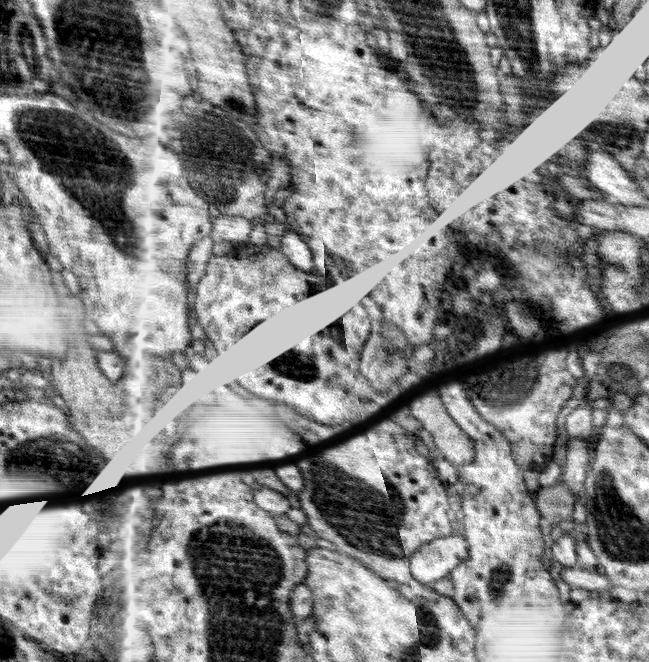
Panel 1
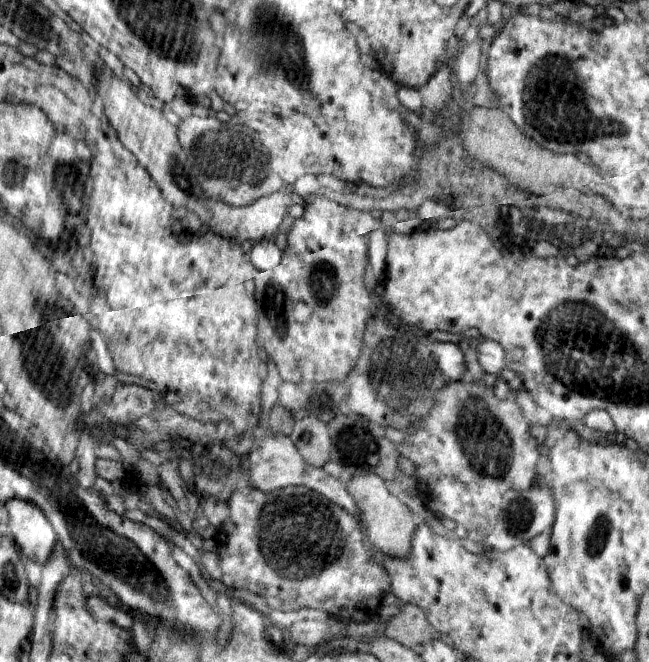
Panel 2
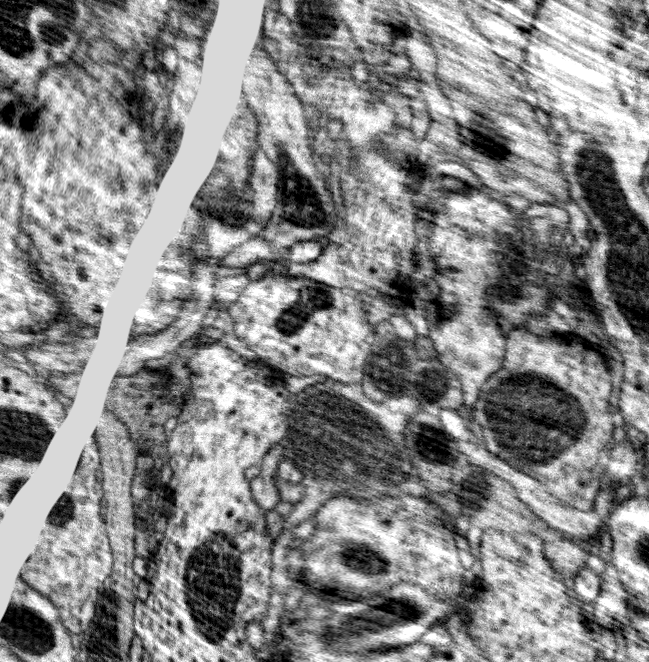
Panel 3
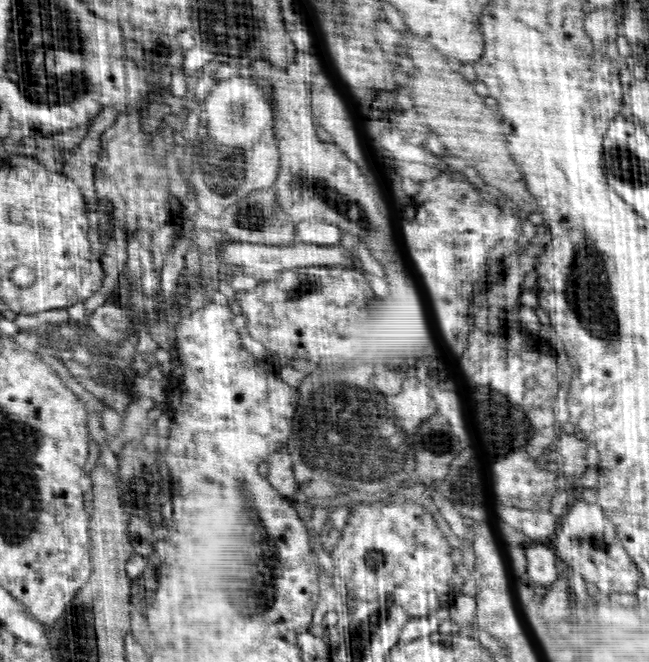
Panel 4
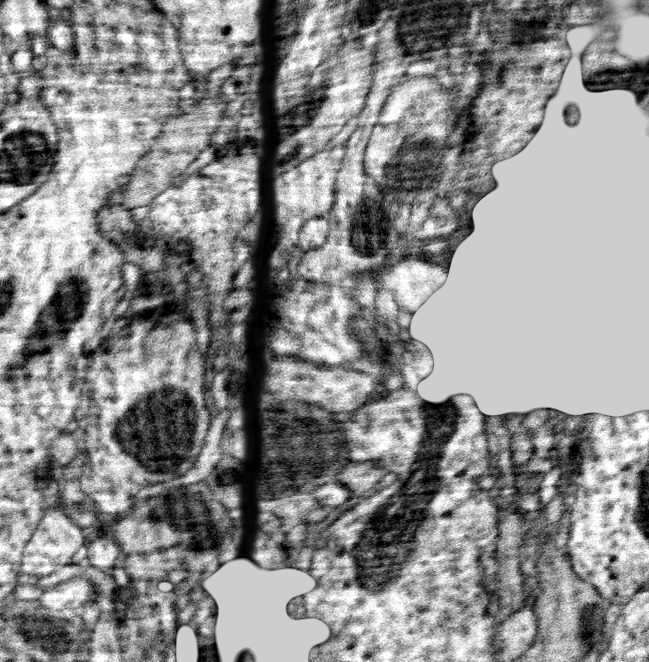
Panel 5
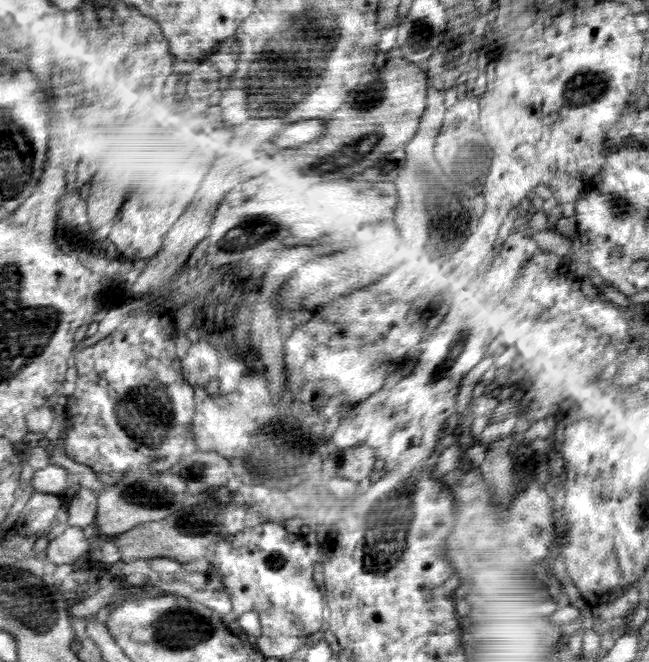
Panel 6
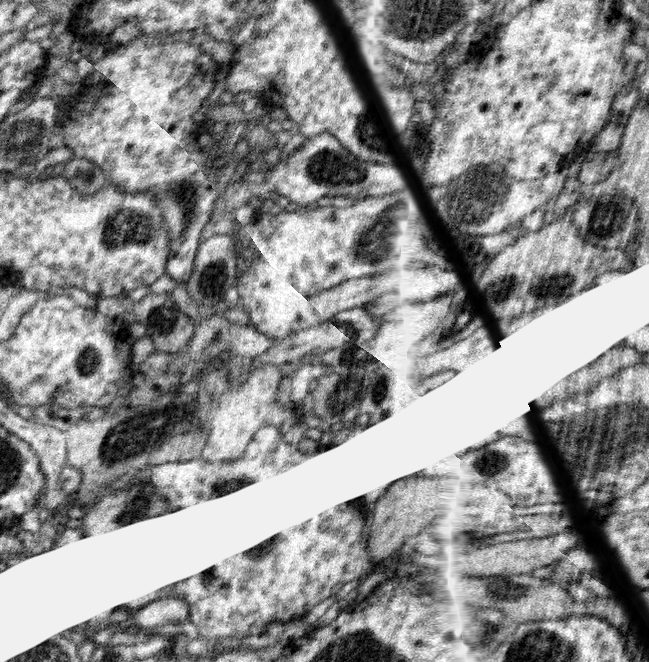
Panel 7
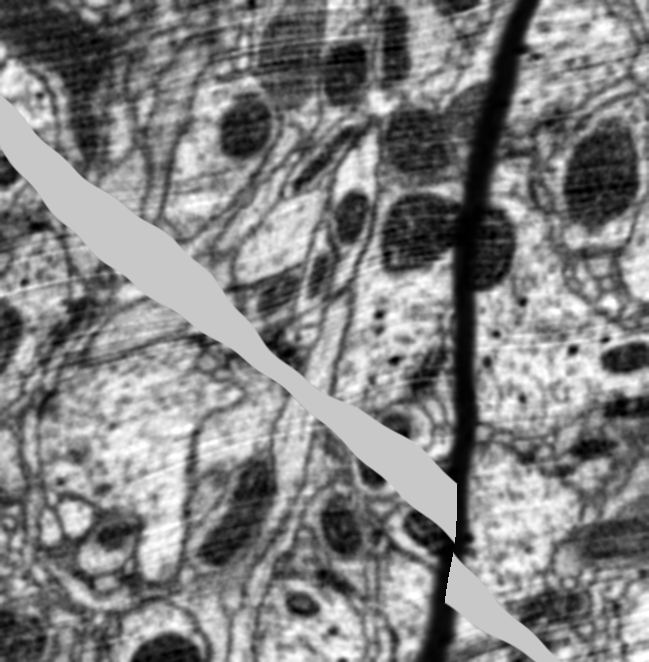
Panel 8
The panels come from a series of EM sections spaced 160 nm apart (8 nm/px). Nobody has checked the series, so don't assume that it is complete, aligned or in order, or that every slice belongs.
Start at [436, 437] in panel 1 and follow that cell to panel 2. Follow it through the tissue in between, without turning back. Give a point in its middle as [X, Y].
[392, 525]

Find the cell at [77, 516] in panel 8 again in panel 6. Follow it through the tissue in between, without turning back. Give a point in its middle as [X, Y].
[81, 510]

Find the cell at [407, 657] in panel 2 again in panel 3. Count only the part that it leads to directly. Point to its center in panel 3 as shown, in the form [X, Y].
[611, 610]

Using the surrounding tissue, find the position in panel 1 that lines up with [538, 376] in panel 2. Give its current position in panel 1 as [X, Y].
[281, 536]

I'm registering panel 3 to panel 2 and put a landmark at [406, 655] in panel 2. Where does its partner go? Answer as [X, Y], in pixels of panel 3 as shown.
[602, 567]

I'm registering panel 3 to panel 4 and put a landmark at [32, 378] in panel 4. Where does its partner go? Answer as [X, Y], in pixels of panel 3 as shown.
[15, 388]

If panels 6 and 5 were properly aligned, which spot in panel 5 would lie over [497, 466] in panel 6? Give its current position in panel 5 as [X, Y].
[514, 479]

